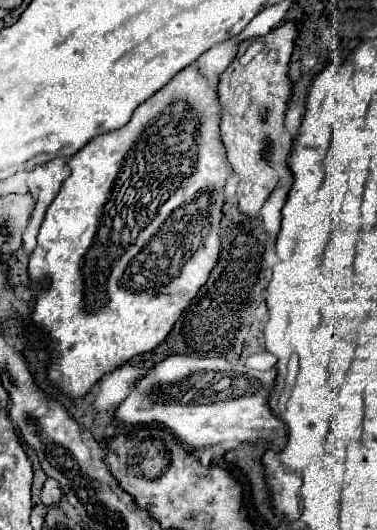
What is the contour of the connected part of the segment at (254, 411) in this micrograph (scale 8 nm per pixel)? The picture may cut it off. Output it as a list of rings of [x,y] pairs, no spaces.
[[[168,356],[158,362],[142,380],[138,380],[128,394],[126,400],[114,412],[116,422],[122,426],[138,426],[138,424],[156,424],[166,428],[182,446],[188,450],[206,448],[222,442],[254,442],[256,438],[264,440],[286,440],[286,426],[278,420],[266,406],[266,400],[274,386],[274,368],[260,372],[250,370],[244,364],[228,362],[224,358],[198,358],[198,356]]]

